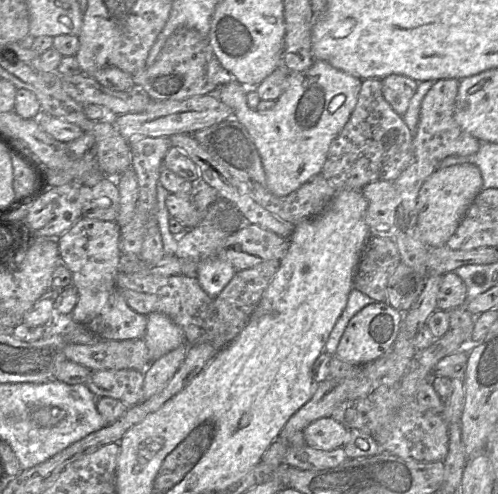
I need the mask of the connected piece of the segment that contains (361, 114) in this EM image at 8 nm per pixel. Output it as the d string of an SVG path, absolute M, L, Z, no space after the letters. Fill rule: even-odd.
M381 79L362 80L357 103L340 134L332 141L320 175L334 190L361 190L374 181L394 181L412 161L413 134L384 99Z

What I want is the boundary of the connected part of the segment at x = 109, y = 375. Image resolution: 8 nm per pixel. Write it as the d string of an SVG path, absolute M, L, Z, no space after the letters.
M135 369L91 371L85 382L96 398L115 398L128 407L142 401L143 383L144 371Z

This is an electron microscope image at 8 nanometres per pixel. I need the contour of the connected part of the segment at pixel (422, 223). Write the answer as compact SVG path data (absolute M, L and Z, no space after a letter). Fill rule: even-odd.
M470 163L436 169L423 182L417 197L417 229L420 239L428 248L446 244L482 189L481 172Z

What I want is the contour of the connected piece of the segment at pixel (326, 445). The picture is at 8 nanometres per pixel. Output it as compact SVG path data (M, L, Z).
M323 417L310 423L303 430L306 445L331 451L343 448L349 440L349 430L331 417Z

